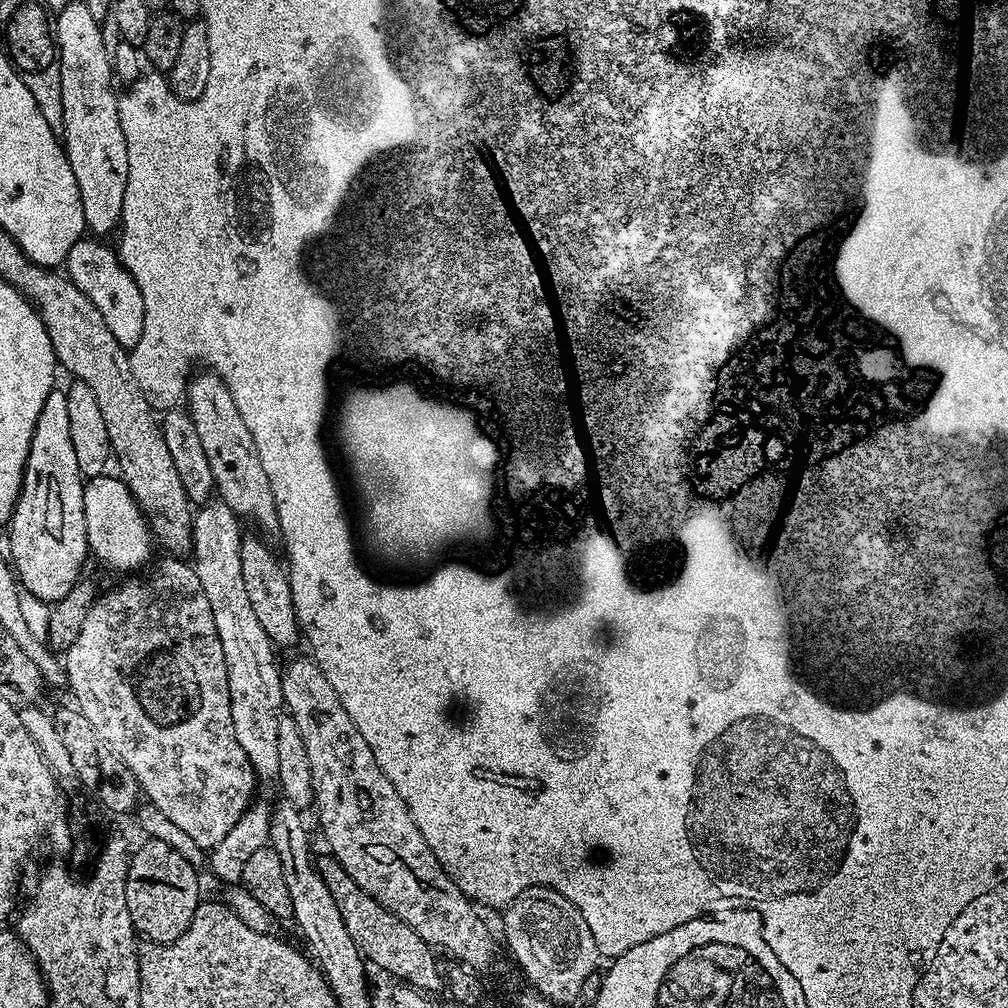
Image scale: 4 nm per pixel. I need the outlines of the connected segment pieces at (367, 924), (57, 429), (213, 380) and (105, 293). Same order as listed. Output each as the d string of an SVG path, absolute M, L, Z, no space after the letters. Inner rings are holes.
M324 854L324 857L315 861L317 872L326 882L332 897L336 899L338 910L342 914L342 922L354 938L361 956L369 965L377 964L384 972L389 972L392 976L397 976L397 981L413 988L419 988L426 994L436 994L442 988L442 968L436 965L437 953L406 922L402 922L386 906L382 906L370 894L366 894L346 874L346 870L331 855Z
M50 398L36 419L36 429L32 435L32 445L26 458L24 480L20 483L20 495L12 510L12 519L6 525L10 563L23 589L37 598L55 602L66 596L85 571L84 558L89 555L84 521L84 480L74 458L73 443L70 442L70 410L67 399Z
M215 374L200 376L187 385L186 411L192 417L194 430L202 441L202 450L210 461L210 470L214 474L215 491L219 499L230 506L241 517L253 520L265 533L275 533L280 522L276 513L276 499L270 478L258 458L250 426L242 418L230 390L223 380ZM188 404L188 405L187 405ZM268 531L268 532L267 532Z
M82 238L68 252L66 261L66 275L90 302L102 314L106 326L110 326L110 334L118 338L122 347L131 350L142 337L143 330L143 302L142 290L138 288L138 282L128 273L128 269L120 262L120 257L112 252L104 244L96 240Z

